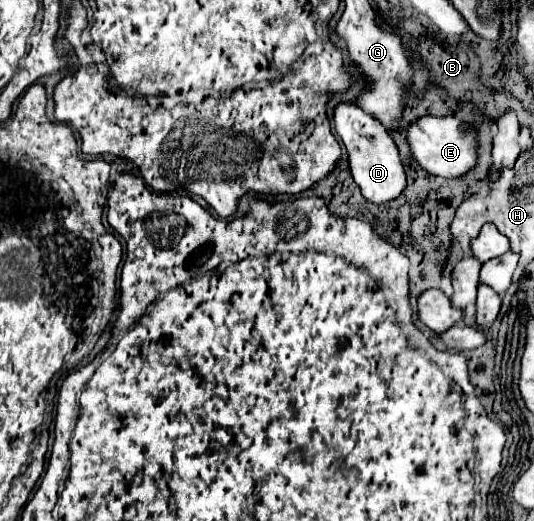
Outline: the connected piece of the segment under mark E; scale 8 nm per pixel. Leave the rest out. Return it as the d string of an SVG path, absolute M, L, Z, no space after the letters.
M421 116L415 122L411 122L405 132L413 160L429 174L437 174L443 178L457 178L467 174L477 162L477 152L475 152L477 140L473 132L467 128L465 122L453 116L445 116L445 118Z

